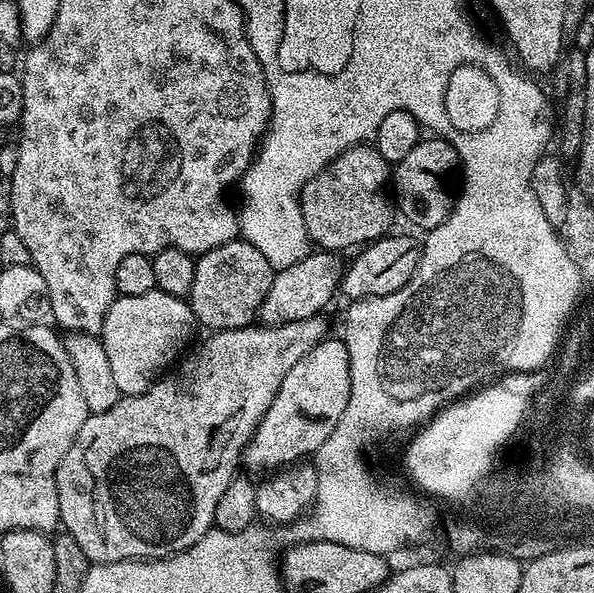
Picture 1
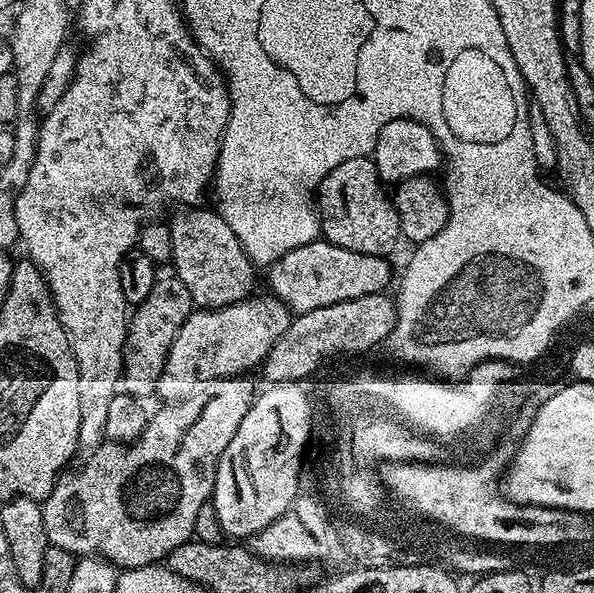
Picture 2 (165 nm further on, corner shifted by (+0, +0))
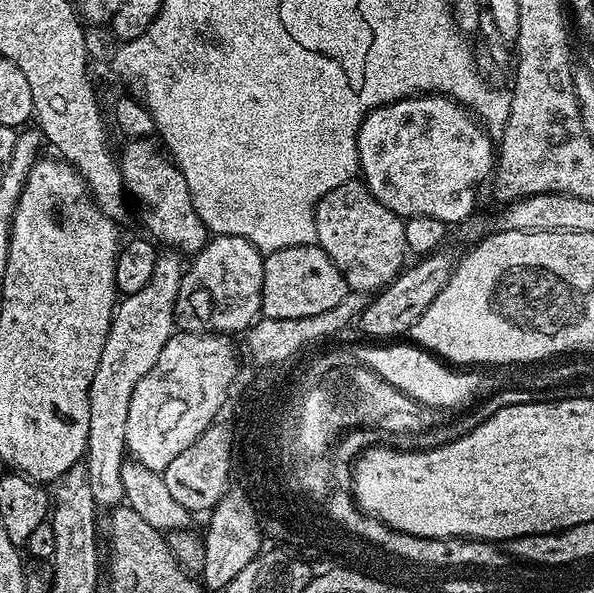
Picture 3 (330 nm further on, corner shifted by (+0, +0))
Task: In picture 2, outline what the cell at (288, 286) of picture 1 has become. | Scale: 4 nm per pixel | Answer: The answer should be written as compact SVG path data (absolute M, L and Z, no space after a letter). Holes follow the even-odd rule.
M265 294L253 295L251 298L231 304L225 308L206 308L194 310L186 318L186 322L178 330L174 342L168 351L166 366L156 383L155 395L161 396L161 401L175 402L185 400L192 395L198 386L209 384L212 380L224 380L227 376L242 376L251 373L251 368L263 365L264 359L270 354L274 342L286 334L294 319L288 305L282 303L276 296Z

